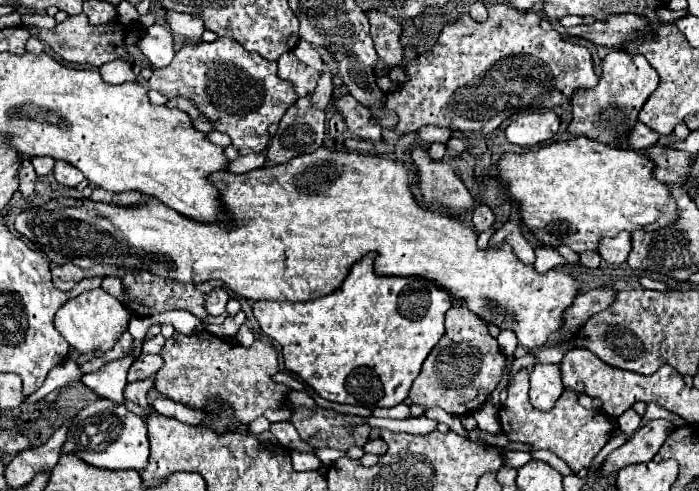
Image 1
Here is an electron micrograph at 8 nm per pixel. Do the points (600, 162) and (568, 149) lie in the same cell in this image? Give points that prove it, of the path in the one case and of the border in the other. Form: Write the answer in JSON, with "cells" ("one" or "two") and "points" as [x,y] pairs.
{"cells":"one","points":[[591,159]]}

